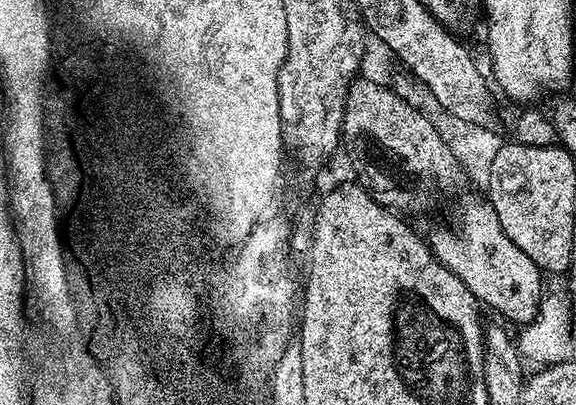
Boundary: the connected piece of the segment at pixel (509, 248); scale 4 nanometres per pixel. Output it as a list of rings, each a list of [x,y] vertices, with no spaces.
[[[462,195],[448,226],[434,227],[426,234],[426,241],[432,255],[450,268],[466,288],[470,288],[477,303],[497,310],[508,324],[527,324],[535,320],[546,294],[544,282],[540,279],[542,271],[530,256],[526,256],[526,252],[522,252],[522,248],[518,248],[518,244],[514,244],[514,240],[510,240],[510,236],[506,236],[498,220],[498,212],[487,197]]]

